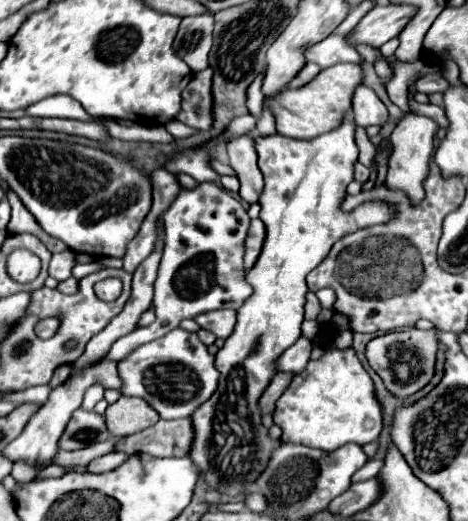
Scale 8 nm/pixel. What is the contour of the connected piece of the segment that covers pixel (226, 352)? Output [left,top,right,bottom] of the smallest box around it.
[191,117,393,495]

